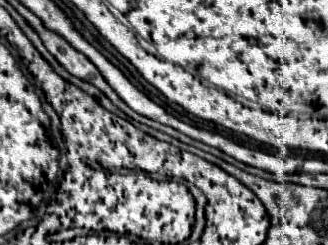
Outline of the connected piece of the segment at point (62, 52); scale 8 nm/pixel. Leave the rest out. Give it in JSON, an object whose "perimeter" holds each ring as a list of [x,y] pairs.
{"perimeter":[[[35,24],[33,28],[39,32],[43,44],[47,46],[47,50],[49,50],[73,76],[79,76],[81,80],[87,80],[87,82],[95,84],[95,86],[97,86],[103,94],[107,94],[109,100],[111,100],[117,108],[121,108],[127,116],[133,118],[133,116],[137,114],[135,110],[131,110],[131,108],[117,96],[117,92],[107,84],[107,80],[101,76],[101,72],[97,70],[97,66],[95,66],[85,54],[81,54],[79,50],[75,50],[63,36],[59,36],[59,34],[53,32],[53,30],[49,30],[49,28],[39,28],[39,24]]]}

